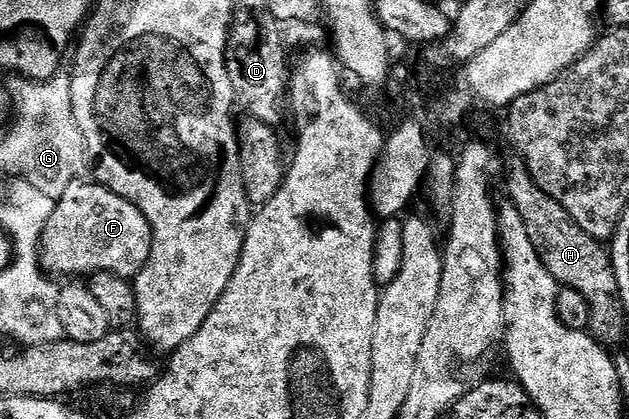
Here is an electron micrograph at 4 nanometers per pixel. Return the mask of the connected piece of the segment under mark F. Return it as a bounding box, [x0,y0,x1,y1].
[39,178,151,278]

